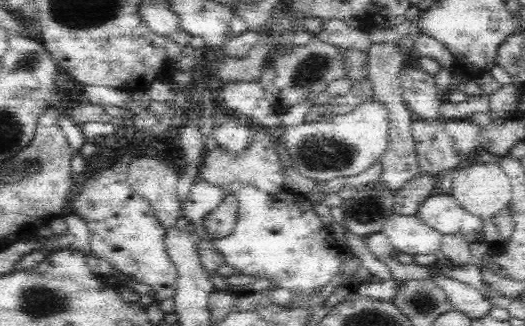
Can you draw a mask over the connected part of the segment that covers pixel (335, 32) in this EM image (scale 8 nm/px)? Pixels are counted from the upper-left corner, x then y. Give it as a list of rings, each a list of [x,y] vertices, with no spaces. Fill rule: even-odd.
[[[325,20],[321,31],[316,34],[320,41],[334,45],[340,49],[357,49],[368,53],[373,45],[369,35],[358,29],[350,29],[343,20]]]

